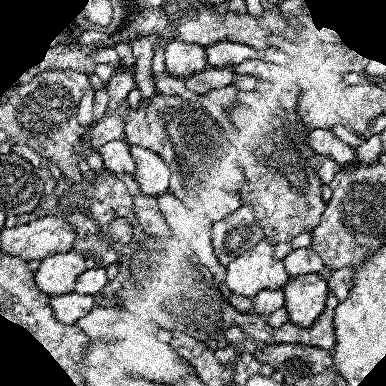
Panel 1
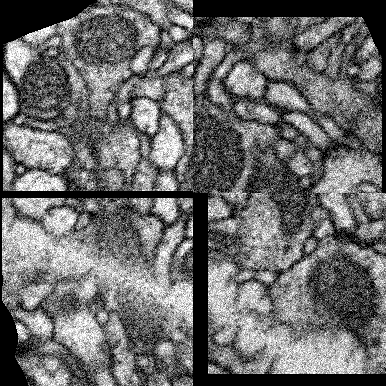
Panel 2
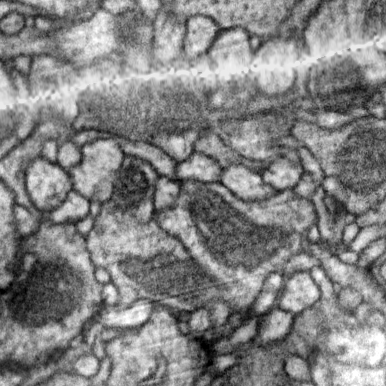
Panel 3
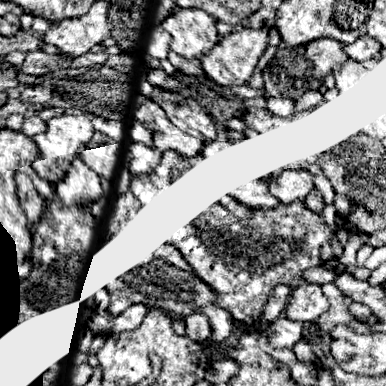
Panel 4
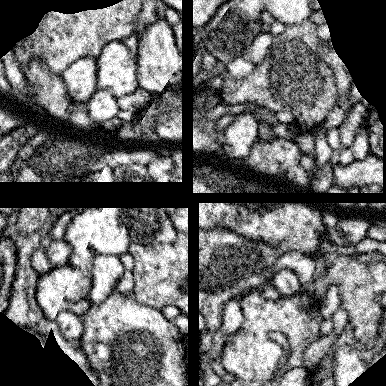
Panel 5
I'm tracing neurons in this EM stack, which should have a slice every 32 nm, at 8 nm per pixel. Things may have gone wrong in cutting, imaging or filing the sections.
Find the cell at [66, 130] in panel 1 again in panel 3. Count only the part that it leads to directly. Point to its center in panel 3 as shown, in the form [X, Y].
[365, 155]

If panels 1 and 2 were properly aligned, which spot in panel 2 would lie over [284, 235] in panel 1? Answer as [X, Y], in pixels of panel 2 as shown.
[252, 263]

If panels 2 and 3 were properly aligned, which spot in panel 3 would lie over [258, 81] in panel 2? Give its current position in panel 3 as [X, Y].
[296, 305]

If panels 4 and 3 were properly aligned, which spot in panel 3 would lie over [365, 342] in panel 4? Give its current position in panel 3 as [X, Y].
[356, 333]

